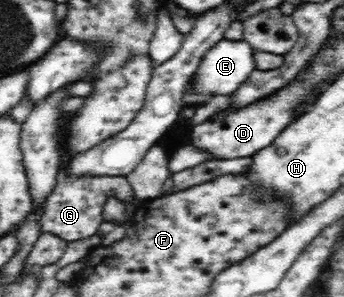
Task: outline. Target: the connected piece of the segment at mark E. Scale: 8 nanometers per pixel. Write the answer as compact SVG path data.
M243 40L217 42L194 72L192 90L197 94L232 95L256 69L255 51Z

